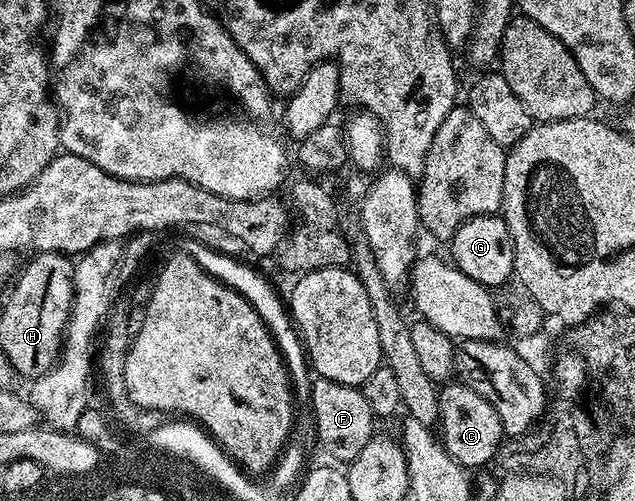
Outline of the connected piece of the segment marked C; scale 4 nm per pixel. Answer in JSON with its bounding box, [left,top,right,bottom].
[438,382,504,470]

